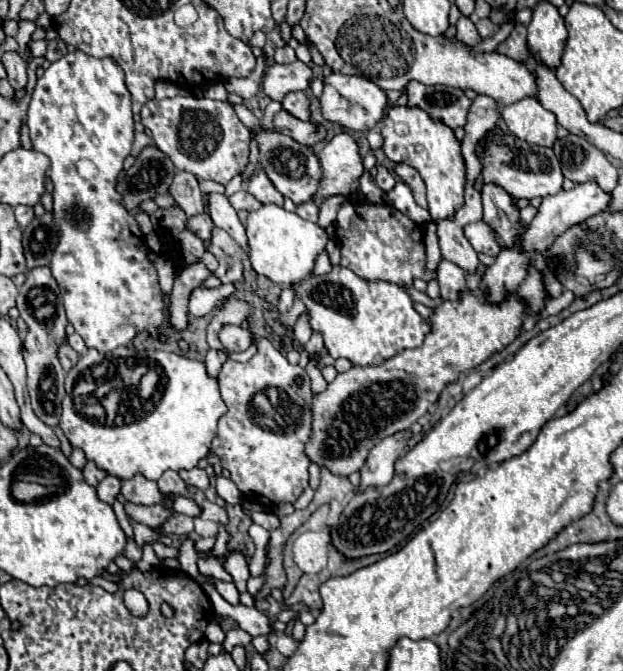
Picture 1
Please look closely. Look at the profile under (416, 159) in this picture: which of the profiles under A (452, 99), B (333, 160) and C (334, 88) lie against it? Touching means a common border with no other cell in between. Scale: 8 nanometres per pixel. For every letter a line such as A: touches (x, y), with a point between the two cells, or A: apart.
A: touches (431, 116)
B: apart
C: touches (383, 116)

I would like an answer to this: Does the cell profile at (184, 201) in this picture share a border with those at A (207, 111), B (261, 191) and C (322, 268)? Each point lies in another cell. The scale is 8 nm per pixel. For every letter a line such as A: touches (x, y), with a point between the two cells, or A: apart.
A: touches (188, 172)
B: apart
C: apart

